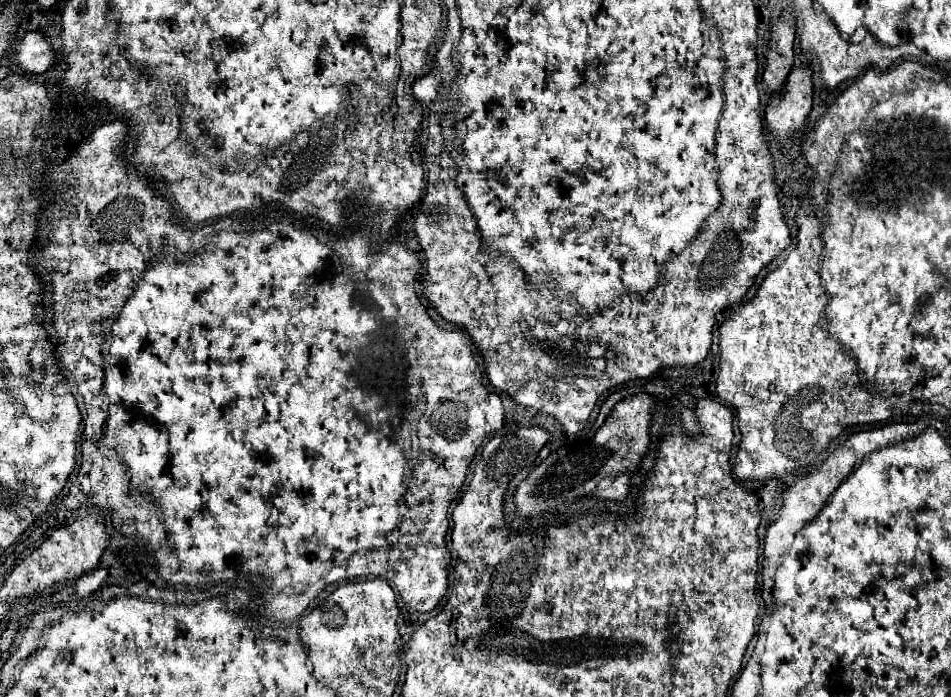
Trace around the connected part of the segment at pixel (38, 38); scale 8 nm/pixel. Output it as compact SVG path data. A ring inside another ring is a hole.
M27 32L23 40L17 44L17 62L29 74L47 72L57 60L51 44L45 40L41 32Z

